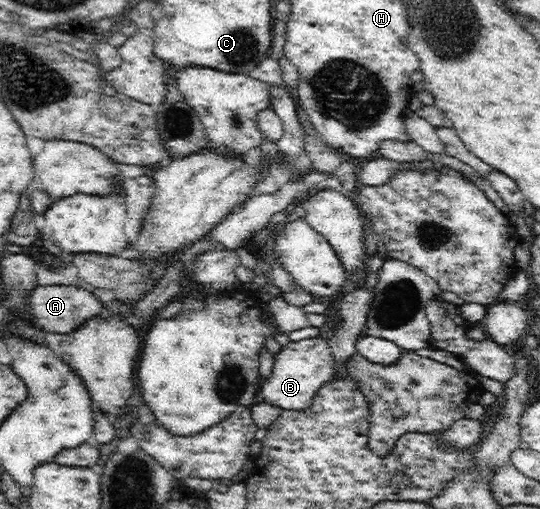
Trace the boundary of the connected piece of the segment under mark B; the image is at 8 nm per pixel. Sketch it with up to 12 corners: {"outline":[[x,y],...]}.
{"outline":[[326,339],[289,341],[260,385],[268,404],[302,411],[340,374]]}

